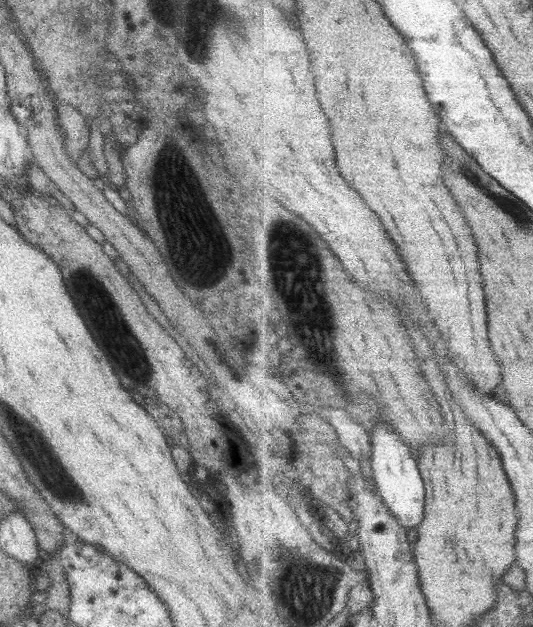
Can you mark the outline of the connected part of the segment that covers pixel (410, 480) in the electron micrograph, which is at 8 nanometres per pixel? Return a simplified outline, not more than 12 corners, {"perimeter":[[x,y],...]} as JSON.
{"perimeter":[[388,422],[375,427],[370,468],[408,531],[425,520],[418,460]]}

